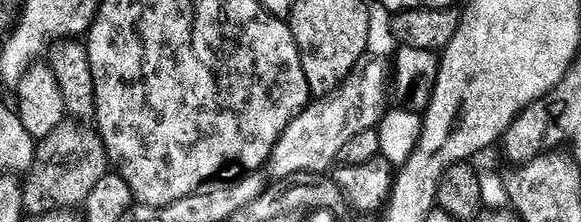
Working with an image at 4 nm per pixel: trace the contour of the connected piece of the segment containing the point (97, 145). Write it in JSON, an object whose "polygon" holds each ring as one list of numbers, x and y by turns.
{"polygon":[[59,121,54,130,49,131,37,143,34,167,29,175,30,182,38,189,42,198,47,198,50,204,81,203,92,187,111,169,110,158,101,138,93,129,77,126,74,122]]}

